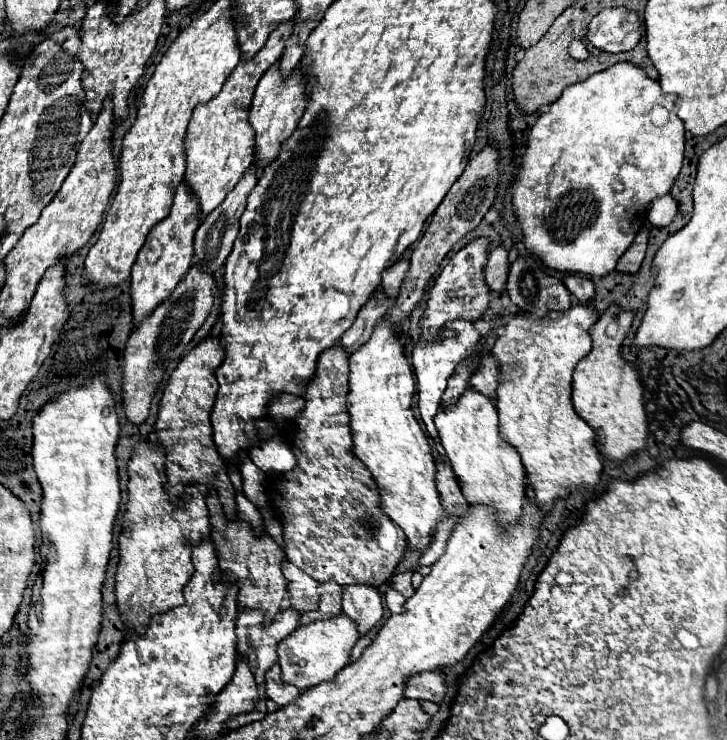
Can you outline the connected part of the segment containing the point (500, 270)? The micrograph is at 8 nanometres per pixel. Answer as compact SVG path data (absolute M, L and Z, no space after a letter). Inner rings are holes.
M496 247L488 253L488 261L484 265L484 281L494 291L502 291L506 287L508 277L508 251L504 247Z

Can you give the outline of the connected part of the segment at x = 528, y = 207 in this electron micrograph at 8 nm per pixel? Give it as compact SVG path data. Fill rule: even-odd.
M618 63L612 65L606 71L600 71L586 81L580 81L568 89L564 89L562 97L556 99L548 111L544 111L536 123L530 129L526 151L522 155L522 163L518 167L518 175L512 185L512 207L516 221L522 229L522 241L528 251L538 255L542 263L554 271L562 273L580 273L580 275L592 275L592 277L604 277L616 269L618 259L624 255L624 251L630 247L634 241L636 233L646 221L646 207L652 199L666 195L670 187L674 185L680 169L682 169L682 157L684 157L684 125L676 115L676 97L662 93L658 81L652 81L646 77L644 69L632 65L632 63Z

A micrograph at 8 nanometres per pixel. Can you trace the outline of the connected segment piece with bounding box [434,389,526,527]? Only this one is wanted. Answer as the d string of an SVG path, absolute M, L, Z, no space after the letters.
M468 389L454 407L440 411L434 423L466 503L496 507L496 519L504 527L516 525L526 497L526 473L518 451L500 439L498 411L492 399Z

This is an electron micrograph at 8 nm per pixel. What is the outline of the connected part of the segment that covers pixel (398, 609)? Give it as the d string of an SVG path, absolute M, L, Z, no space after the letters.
M388 589L386 591L386 603L388 603L388 609L392 613L404 613L404 603L406 603L406 597L402 593L398 593L396 589Z

